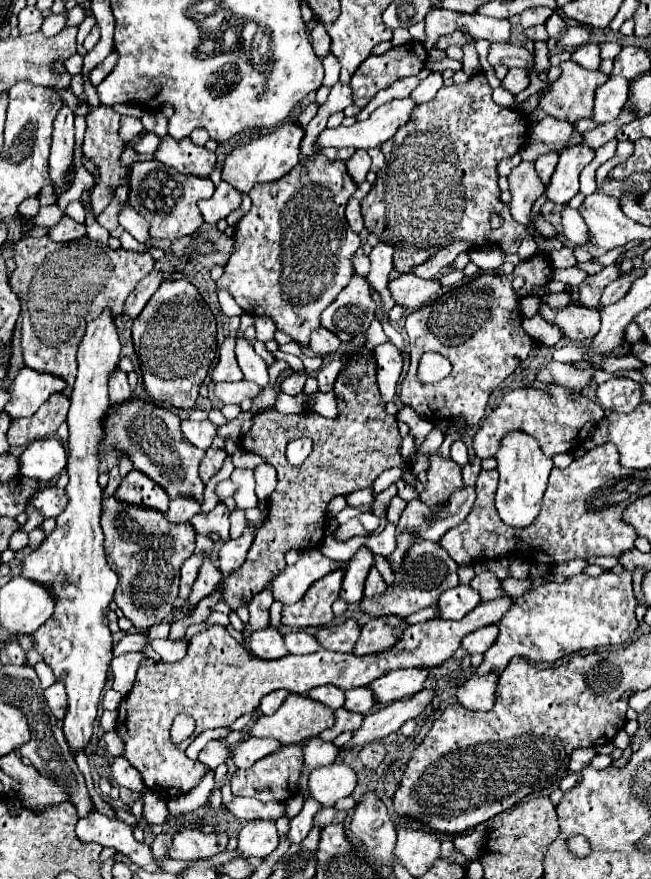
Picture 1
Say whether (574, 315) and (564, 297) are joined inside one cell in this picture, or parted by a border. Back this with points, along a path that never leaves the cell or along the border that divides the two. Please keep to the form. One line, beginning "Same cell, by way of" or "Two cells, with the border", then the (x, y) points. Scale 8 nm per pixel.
Two cells, with the border (542, 303), (545, 303), (546, 305), (550, 306), (552, 309), (557, 311), (562, 310), (571, 303)

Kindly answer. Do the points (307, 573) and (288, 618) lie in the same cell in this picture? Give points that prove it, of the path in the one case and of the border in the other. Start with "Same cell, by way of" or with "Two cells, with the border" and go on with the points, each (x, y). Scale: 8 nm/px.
Two cells, with the border (284, 605), (298, 602), (317, 580), (324, 578), (327, 574), (337, 570), (344, 570)

